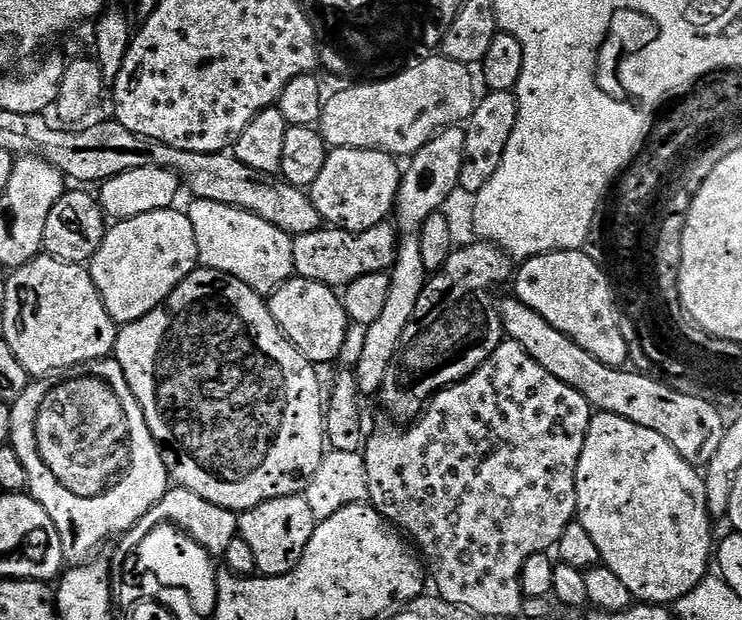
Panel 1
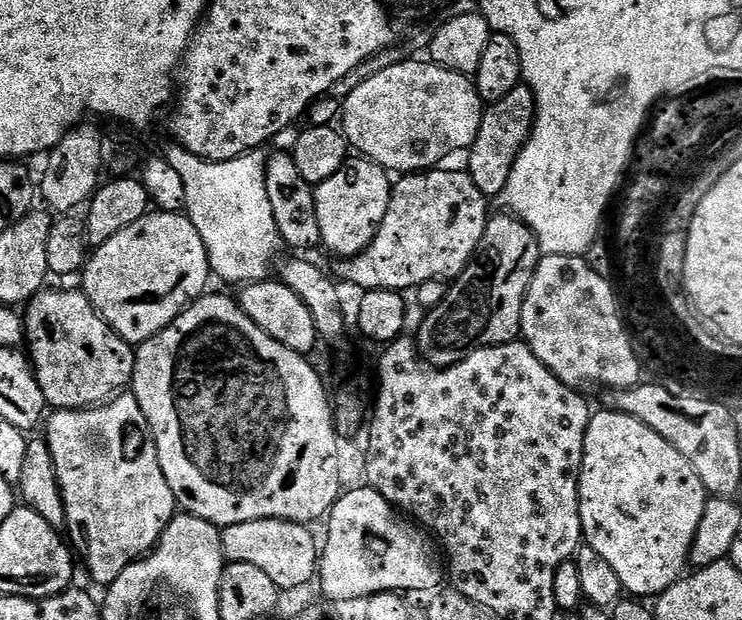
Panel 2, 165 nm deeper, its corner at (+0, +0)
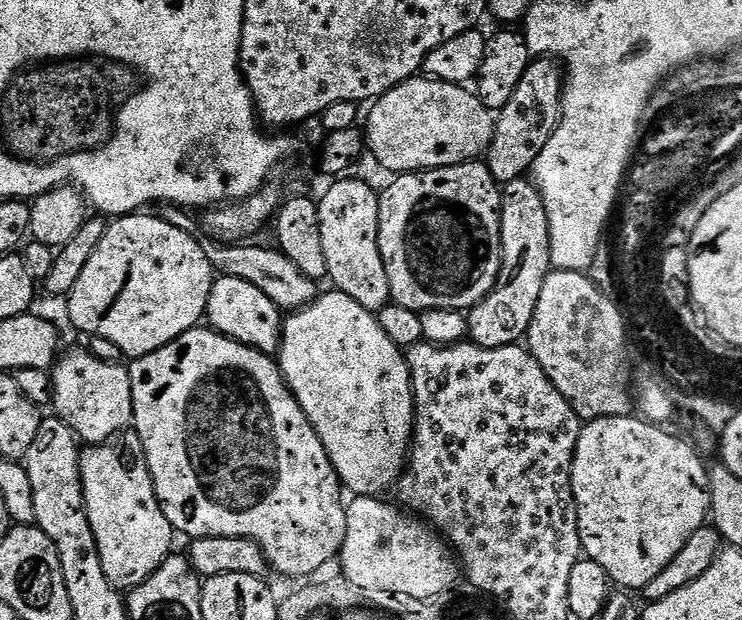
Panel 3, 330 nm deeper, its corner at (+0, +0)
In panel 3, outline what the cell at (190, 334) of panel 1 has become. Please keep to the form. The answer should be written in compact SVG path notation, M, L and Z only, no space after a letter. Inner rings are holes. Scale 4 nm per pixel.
M197 326L191 328L186 334L182 334L178 338L174 338L174 342L170 342L166 346L162 346L158 350L154 350L150 354L145 356L135 357L131 361L130 367L128 368L128 377L132 383L132 401L134 402L134 410L132 411L132 418L134 421L134 430L140 435L140 441L144 447L144 453L146 454L146 462L148 463L148 469L152 475L152 488L156 491L156 497L158 502L162 506L162 510L166 514L166 518L172 523L173 529L177 533L180 532L187 538L197 540L198 538L246 538L247 540L253 540L264 552L264 557L267 558L271 571L281 572L284 576L310 576L306 578L312 578L316 575L315 572L319 570L323 564L328 564L337 559L340 555L340 548L344 544L346 538L346 518L348 513L346 511L346 500L340 497L342 493L342 485L340 483L340 475L334 470L334 466L330 462L330 458L326 454L326 450L322 446L322 442L318 438L318 434L314 430L314 426L310 426L310 422L306 418L306 414L302 410L302 406L298 406L298 402L294 398L294 394L288 388L287 382L284 380L284 375L280 373L279 363L273 357L267 356L266 353L260 352L256 348L246 346L242 342L238 342L234 338L226 338L220 332L216 332L214 329L207 326Z

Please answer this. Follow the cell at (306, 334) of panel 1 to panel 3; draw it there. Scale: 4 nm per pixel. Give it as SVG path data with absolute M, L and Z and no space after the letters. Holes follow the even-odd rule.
M217 275L213 279L208 299L206 324L207 327L220 332L226 338L234 338L246 346L266 353L267 356L275 357L280 351L282 309L258 286L242 278Z

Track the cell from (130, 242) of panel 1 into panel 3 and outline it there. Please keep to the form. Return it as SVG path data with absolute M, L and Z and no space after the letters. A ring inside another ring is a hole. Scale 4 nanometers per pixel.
M133 214L113 219L105 227L102 242L90 254L78 282L74 282L66 297L68 320L80 332L97 336L108 344L113 344L128 358L145 356L186 334L205 319L208 299L212 289L214 271L210 260L203 253L200 240L183 232L168 220L159 220L148 214Z

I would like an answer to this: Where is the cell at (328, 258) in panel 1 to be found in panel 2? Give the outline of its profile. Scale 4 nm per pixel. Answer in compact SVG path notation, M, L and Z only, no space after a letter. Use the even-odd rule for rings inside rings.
M444 170L404 174L393 183L390 210L386 210L386 218L382 218L382 226L378 226L378 234L374 234L370 246L357 256L341 259L337 263L340 264L336 268L337 277L341 281L354 283L370 292L381 288L404 294L407 288L408 291L415 290L427 280L451 282L462 274L462 270L466 270L488 225L490 200L482 194L482 190L478 190L478 186L474 186L467 171L440 171Z

